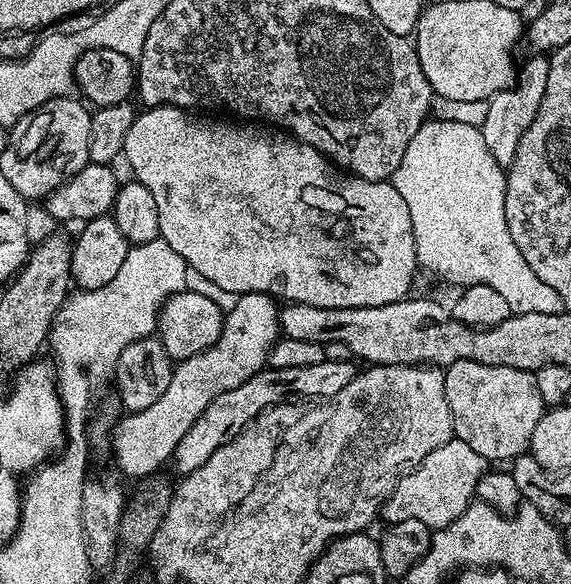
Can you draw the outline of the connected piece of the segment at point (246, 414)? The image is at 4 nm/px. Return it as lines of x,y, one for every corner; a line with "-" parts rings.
352,359
347,361
324,360
318,365
301,367
266,367
257,375
243,382
242,385
226,393
219,394
203,413
196,419
191,430
183,436
182,441
173,452
172,467
175,466
178,475
189,475
203,466
207,458
219,448
231,441
251,421
258,419
263,413
274,408
285,406
294,402
306,400
329,399
339,394
344,386
349,386
359,375
359,366

